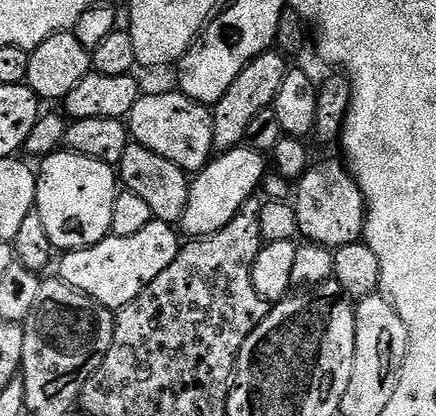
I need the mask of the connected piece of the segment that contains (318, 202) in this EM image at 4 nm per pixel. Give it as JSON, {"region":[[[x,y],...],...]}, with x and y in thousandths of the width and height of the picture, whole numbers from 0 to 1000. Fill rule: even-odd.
{"region":[[[780,382],[745,385],[716,401],[677,442],[681,555],[706,584],[775,599],[817,587],[837,565],[837,469]]]}

